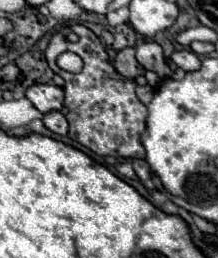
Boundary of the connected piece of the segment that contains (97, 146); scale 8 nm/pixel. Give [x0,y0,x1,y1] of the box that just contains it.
[45,25,147,159]

